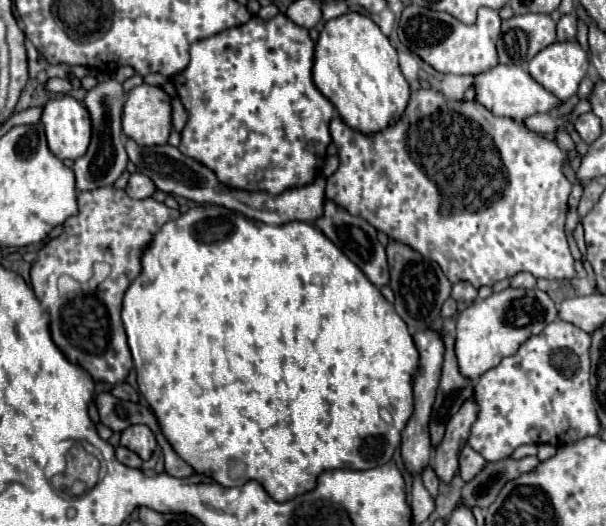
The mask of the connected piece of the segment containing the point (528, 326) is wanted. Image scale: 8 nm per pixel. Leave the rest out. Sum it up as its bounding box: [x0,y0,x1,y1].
[456,288,558,380]

